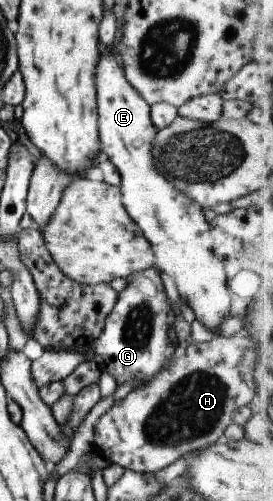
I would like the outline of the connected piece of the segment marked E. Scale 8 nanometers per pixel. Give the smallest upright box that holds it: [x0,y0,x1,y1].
[95,48,230,335]

